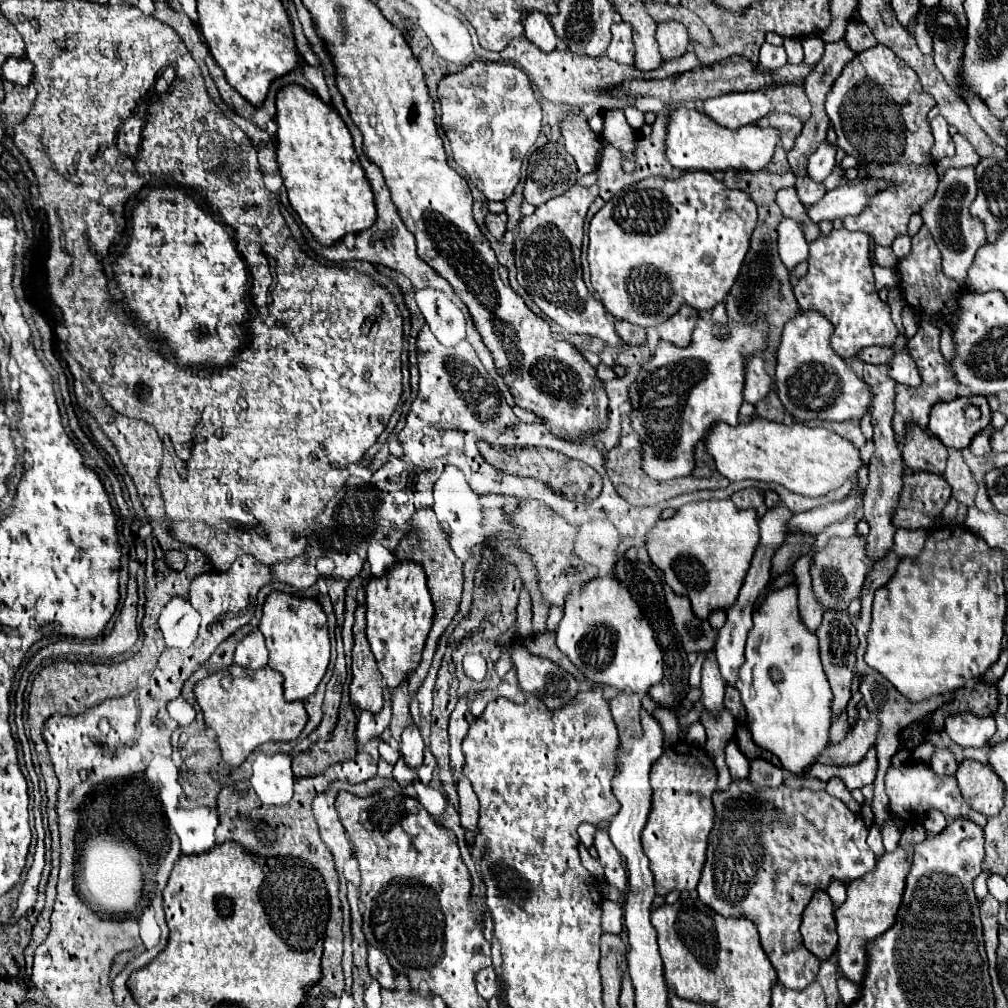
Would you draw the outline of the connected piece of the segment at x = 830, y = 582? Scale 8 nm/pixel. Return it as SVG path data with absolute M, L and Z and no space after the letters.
M857 534L851 538L831 538L825 548L815 552L811 560L811 578L813 578L813 594L817 602L831 612L845 612L849 602L859 598L863 582L867 578L867 554L865 540Z

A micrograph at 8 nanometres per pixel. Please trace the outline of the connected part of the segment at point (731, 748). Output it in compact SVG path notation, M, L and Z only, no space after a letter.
M731 740L725 748L727 754L727 766L733 778L747 778L749 774L749 758L741 752L739 744L735 740Z

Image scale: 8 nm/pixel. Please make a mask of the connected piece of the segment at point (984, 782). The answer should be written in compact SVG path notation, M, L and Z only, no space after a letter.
M963 760L957 768L957 782L959 790L965 798L965 802L985 814L985 816L997 816L1003 808L1003 782L1001 778L991 770L991 766L985 766L977 760Z

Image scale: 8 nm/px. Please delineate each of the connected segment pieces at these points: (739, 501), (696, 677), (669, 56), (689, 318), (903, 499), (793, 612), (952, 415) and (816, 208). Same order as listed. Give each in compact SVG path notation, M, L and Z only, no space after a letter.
M747 488L747 490L739 490L731 496L733 504L739 508L739 510L747 510L747 508L753 508L757 512L757 518L761 518L767 508L765 508L765 502L763 502L763 492L755 490L755 488Z
M698 653L696 662L690 667L689 671L689 684L692 688L700 687L702 677L702 667L705 661L705 653Z
M661 22L657 26L657 42L665 62L681 58L689 46L687 30L683 30L679 22Z
M681 306L675 316L671 316L663 326L659 326L661 340L671 342L671 344L675 344L679 348L689 346L697 316L699 316L699 312L691 310L689 306Z
M915 472L903 478L899 504L891 518L895 528L933 530L937 518L951 498L951 486L945 478L931 472Z
M785 586L765 596L759 610L753 612L753 628L747 636L744 656L737 690L747 710L747 726L751 730L753 742L775 754L785 770L791 774L801 774L809 764L815 762L829 742L831 688L819 660L819 638L799 616L797 586Z
M983 396L955 398L951 402L939 402L931 410L929 430L947 448L963 450L971 440L987 430L991 424L991 410Z
M855 180L853 186L839 186L837 190L827 192L819 202L809 206L807 216L813 220L813 224L821 224L823 220L833 222L835 218L859 214L865 208L869 196L873 196L881 188L885 188L885 182L881 180Z

